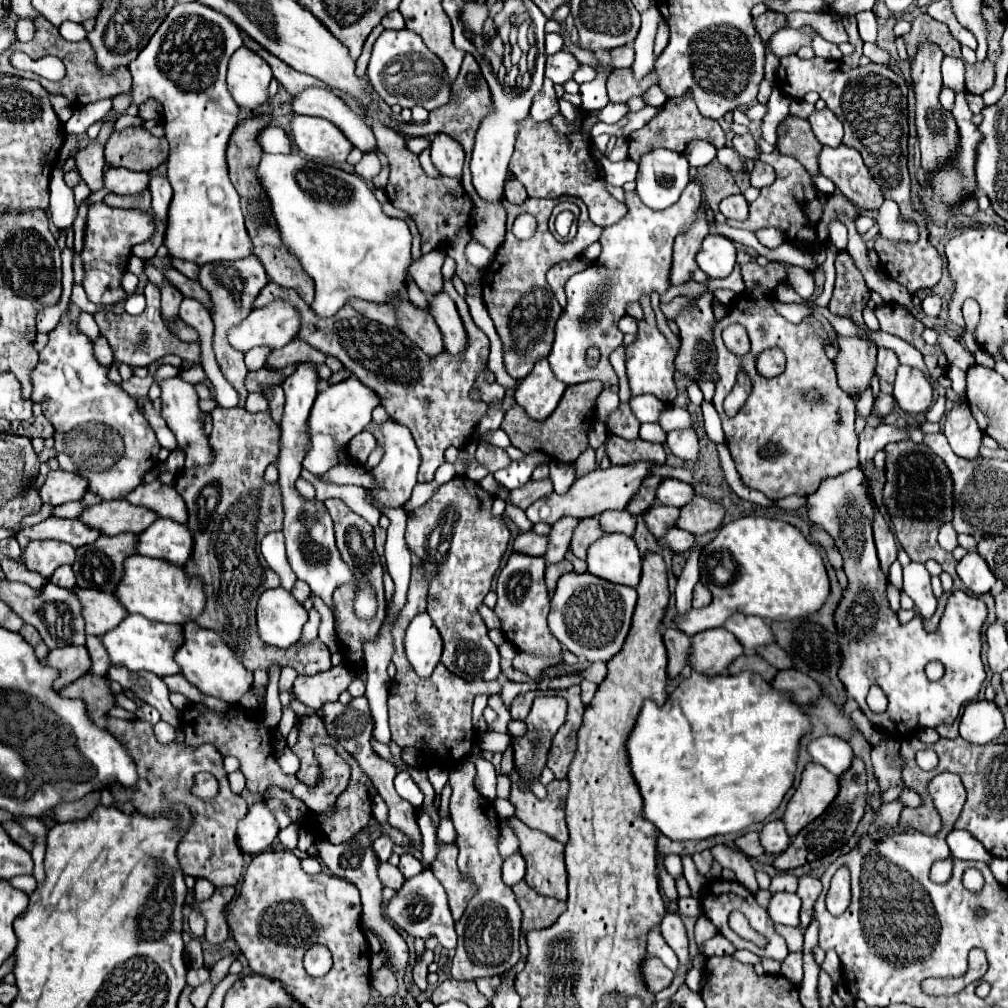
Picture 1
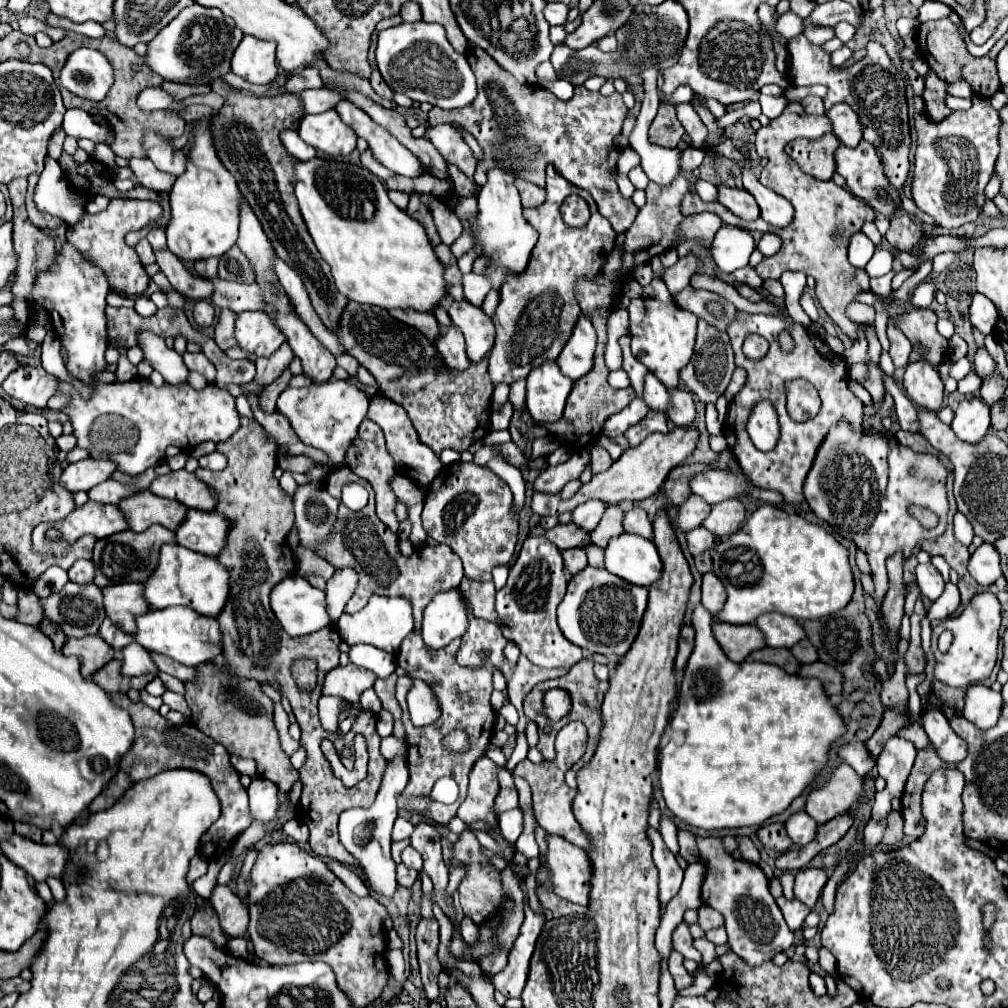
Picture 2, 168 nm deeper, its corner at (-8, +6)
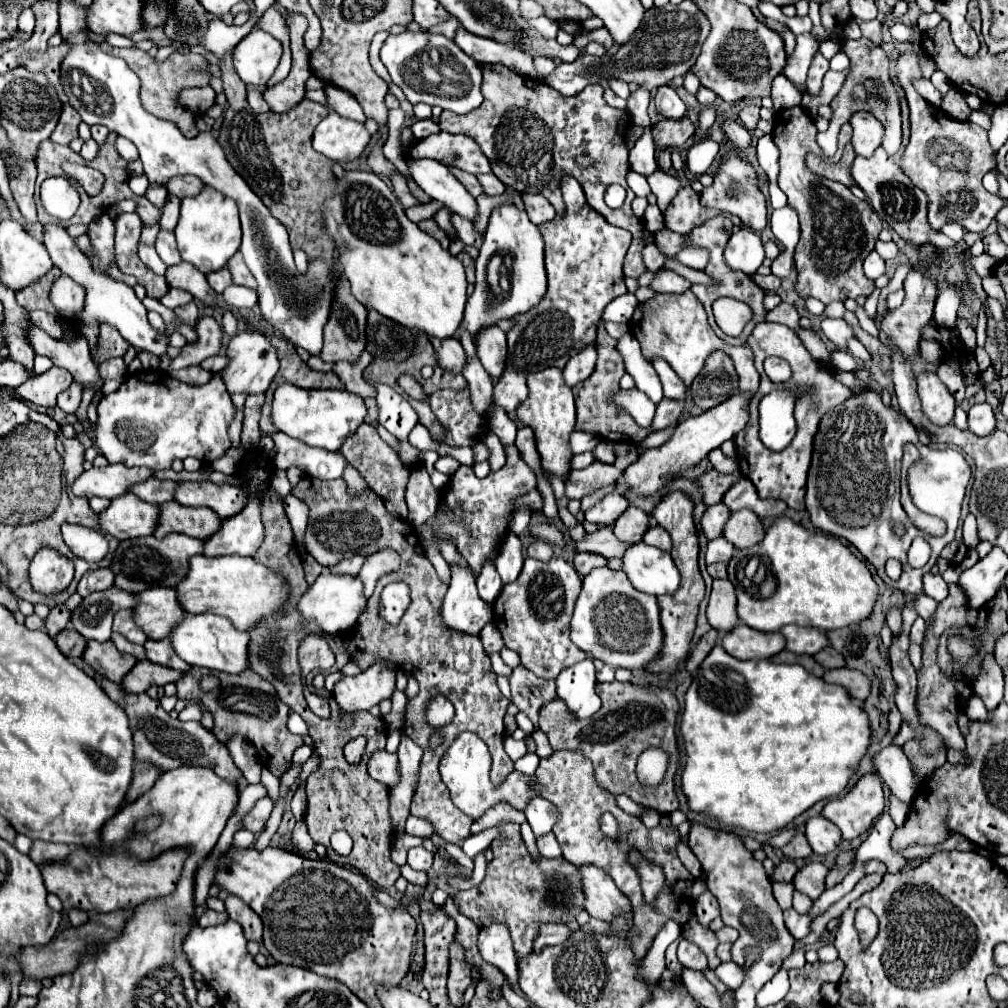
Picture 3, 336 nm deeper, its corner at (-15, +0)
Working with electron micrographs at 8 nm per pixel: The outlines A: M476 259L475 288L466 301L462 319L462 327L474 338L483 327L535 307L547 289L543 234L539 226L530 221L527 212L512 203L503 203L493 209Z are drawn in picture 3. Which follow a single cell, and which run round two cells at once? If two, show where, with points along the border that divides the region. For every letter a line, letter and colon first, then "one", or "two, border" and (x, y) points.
A: one

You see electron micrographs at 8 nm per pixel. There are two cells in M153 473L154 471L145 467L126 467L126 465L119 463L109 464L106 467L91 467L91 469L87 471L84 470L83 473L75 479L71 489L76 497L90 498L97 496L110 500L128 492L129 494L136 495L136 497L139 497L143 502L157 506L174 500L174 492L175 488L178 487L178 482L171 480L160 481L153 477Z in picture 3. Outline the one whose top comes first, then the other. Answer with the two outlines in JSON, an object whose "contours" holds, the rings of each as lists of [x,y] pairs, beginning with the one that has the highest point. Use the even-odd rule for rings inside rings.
{"contours":[[[[119,463],[91,467],[75,479],[71,489],[76,497],[97,496],[112,500],[127,493],[131,484],[146,481],[153,473],[145,467],[126,467]]],[[[153,476],[141,481],[141,483],[131,484],[128,488],[128,493],[136,495],[143,502],[160,505],[167,501],[174,500],[175,488],[178,487],[176,481],[160,481]]]]}

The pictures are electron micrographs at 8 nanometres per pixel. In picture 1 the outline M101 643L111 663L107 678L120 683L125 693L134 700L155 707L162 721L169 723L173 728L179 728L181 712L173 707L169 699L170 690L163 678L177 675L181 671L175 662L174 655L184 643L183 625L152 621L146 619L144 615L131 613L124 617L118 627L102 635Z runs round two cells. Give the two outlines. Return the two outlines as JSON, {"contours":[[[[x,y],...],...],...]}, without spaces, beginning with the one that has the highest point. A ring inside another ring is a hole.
{"contours":[[[[131,613],[124,617],[118,627],[101,636],[111,666],[126,667],[129,671],[149,671],[157,677],[168,677],[180,673],[174,655],[184,643],[183,625],[166,624],[146,619],[144,615]]],[[[110,666],[107,678],[120,683],[125,693],[134,700],[155,707],[162,721],[169,723],[173,728],[181,726],[181,712],[173,707],[169,699],[170,690],[163,678],[149,671],[133,672],[121,666]]]]}

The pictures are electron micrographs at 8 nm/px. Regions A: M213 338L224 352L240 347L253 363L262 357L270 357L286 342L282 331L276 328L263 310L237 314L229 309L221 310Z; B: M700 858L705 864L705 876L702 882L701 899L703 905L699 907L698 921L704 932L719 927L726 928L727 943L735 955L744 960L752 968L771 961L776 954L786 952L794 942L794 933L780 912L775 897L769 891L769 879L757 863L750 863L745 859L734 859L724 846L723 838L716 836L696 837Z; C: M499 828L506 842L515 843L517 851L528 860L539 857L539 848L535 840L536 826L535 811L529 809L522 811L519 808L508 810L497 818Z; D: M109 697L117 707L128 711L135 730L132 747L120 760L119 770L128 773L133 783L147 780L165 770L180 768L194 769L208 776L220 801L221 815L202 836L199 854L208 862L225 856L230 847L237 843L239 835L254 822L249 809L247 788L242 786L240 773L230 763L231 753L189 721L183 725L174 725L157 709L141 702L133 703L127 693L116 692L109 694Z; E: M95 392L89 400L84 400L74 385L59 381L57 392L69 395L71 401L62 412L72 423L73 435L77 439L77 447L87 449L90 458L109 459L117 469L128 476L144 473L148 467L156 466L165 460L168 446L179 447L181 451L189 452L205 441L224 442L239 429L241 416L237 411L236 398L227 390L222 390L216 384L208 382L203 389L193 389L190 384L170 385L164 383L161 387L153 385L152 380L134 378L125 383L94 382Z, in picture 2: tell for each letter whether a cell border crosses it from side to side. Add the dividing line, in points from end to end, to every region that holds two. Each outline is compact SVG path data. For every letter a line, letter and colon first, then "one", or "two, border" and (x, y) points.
A: two, border (237, 314), (233, 326), (233, 336), (237, 345)
B: two, border (703, 905), (707, 904), (717, 910), (723, 916), (725, 927)
C: two, border (523, 811), (522, 830), (515, 842)
D: one
E: one

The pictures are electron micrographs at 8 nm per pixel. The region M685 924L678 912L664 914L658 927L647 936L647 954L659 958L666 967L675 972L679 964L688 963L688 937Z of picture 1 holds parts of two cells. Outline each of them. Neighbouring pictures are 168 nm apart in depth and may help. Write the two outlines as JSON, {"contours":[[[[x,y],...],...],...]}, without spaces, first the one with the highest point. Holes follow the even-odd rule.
{"contours":[[[[667,912],[664,914],[661,923],[658,928],[661,929],[662,937],[664,937],[666,943],[674,951],[679,964],[688,963],[688,937],[685,924],[678,912]]],[[[658,927],[648,932],[647,954],[659,958],[672,972],[675,972],[679,967],[679,959],[677,959],[674,951],[672,951],[664,937],[662,937],[661,929]]]]}

